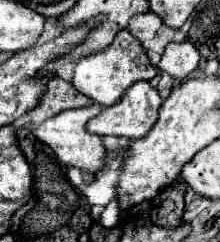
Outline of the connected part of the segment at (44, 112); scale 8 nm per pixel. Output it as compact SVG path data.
M53 76L51 82L47 82L47 90L43 92L43 98L39 98L39 104L27 112L33 124L41 124L43 120L69 110L69 108L83 108L91 106L91 98L79 94L71 82L65 82L59 76Z

